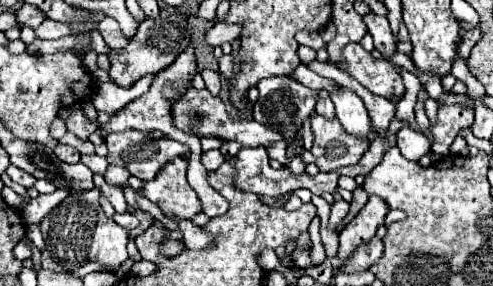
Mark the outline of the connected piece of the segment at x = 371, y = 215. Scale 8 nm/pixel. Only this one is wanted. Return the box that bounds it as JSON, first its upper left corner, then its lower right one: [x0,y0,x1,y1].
[339,197,389,261]

